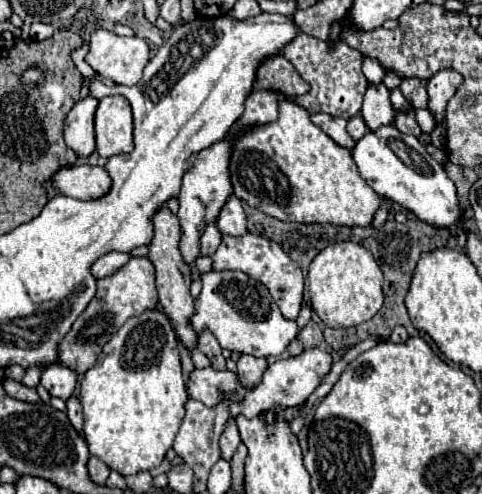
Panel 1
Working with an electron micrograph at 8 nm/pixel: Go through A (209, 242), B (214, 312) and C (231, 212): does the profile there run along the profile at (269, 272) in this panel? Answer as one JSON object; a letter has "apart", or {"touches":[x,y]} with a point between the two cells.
{"A":{"touches":[218,246]},"B":{"touches":[263,286]},"C":{"touches":[235,236]}}

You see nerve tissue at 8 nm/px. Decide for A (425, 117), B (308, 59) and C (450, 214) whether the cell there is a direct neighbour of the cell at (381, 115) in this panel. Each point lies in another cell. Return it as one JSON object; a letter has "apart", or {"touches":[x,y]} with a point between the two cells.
{"A":"apart","B":{"touches":[362,98]},"C":{"touches":[381,126]}}

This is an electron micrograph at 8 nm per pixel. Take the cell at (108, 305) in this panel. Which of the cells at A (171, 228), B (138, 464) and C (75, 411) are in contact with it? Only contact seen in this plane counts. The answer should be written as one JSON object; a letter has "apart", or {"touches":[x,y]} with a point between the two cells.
{"A":{"touches":[155,278]},"B":{"touches":[114,334]},"C":"apart"}

